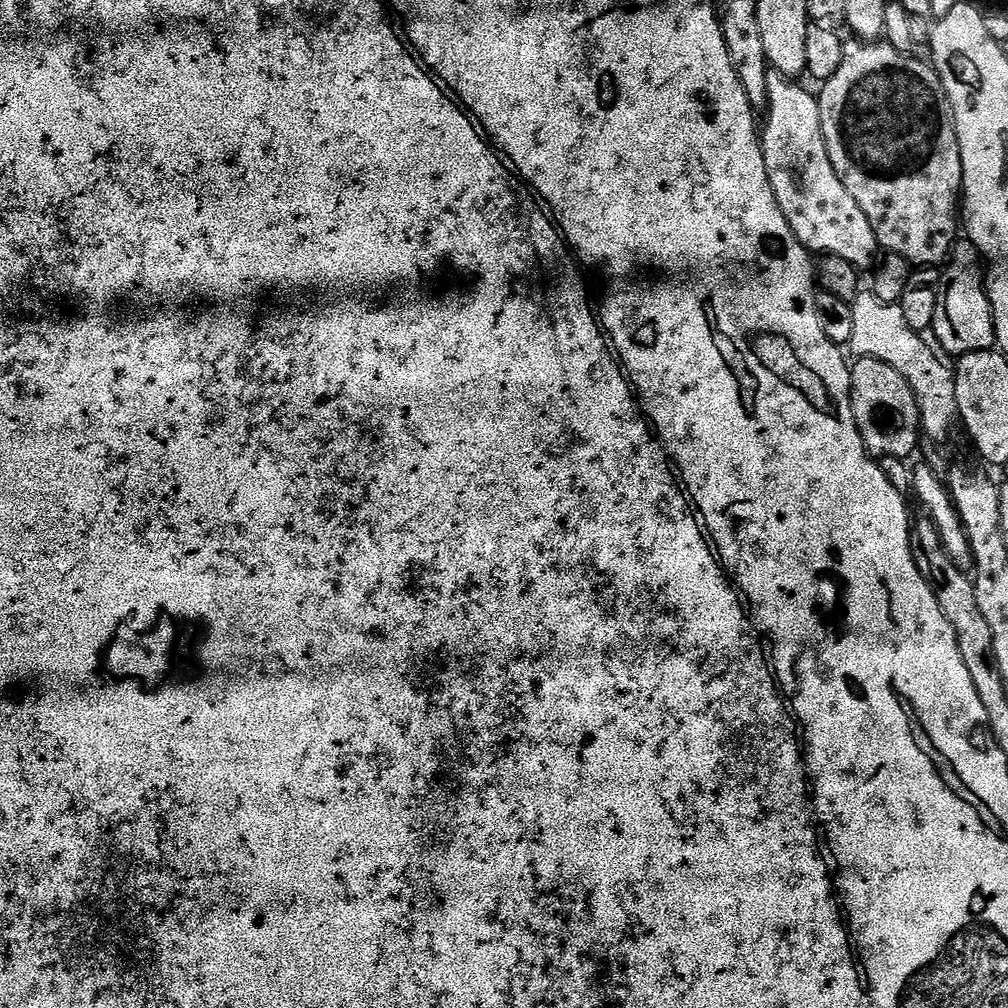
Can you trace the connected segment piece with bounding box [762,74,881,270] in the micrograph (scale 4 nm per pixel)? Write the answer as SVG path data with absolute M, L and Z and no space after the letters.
M772 74L768 78L768 104L772 110L768 121L762 124L766 174L794 234L813 254L846 258L846 262L861 270L875 265L880 241L862 206L854 202L834 170L819 99L795 79Z

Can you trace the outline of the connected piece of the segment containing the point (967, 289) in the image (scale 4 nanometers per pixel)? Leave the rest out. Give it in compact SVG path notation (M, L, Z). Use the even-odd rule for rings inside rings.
M948 267L943 269L940 301L931 331L936 332L937 345L940 343L946 351L955 354L986 352L997 347L992 303L988 297L983 267L977 272L952 272Z

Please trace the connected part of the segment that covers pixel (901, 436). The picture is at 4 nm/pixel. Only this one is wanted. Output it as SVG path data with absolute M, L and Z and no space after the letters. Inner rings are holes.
M868 357L855 362L851 367L852 409L864 448L875 460L908 457L915 450L921 431L920 408L917 406L913 388L906 378L888 363Z

